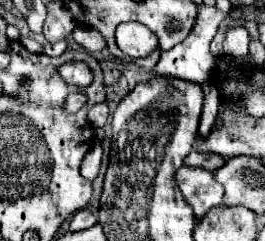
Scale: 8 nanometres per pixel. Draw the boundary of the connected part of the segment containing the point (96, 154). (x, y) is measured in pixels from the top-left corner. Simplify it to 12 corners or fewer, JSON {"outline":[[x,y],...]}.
{"outline":[[94,142],[82,160],[82,176],[96,180],[102,146]]}

